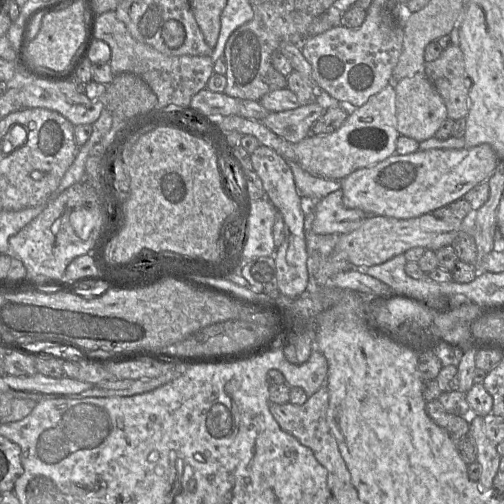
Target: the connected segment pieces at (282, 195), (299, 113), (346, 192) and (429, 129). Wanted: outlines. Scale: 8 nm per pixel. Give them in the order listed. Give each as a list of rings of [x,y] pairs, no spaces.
[[[260,145],[251,154],[251,161],[254,171],[262,180],[265,197],[274,205],[284,220],[285,239],[273,255],[278,291],[289,298],[297,298],[308,289],[308,255],[304,236],[305,199],[300,196],[296,188],[293,173],[286,160],[273,149]]]
[[[316,100],[314,103],[292,110],[270,112],[259,121],[276,135],[292,144],[296,144],[310,134],[312,125],[328,108],[327,102]]]
[[[489,144],[463,149],[418,150],[407,155],[394,154],[383,161],[355,170],[341,180],[342,202],[345,207],[360,209],[368,215],[409,219],[432,213],[451,202],[462,199],[476,185],[485,182],[499,162],[498,155]]]
[[[423,70],[411,77],[394,82],[396,92],[396,128],[400,135],[417,142],[435,136],[441,124],[448,118],[446,105]]]

